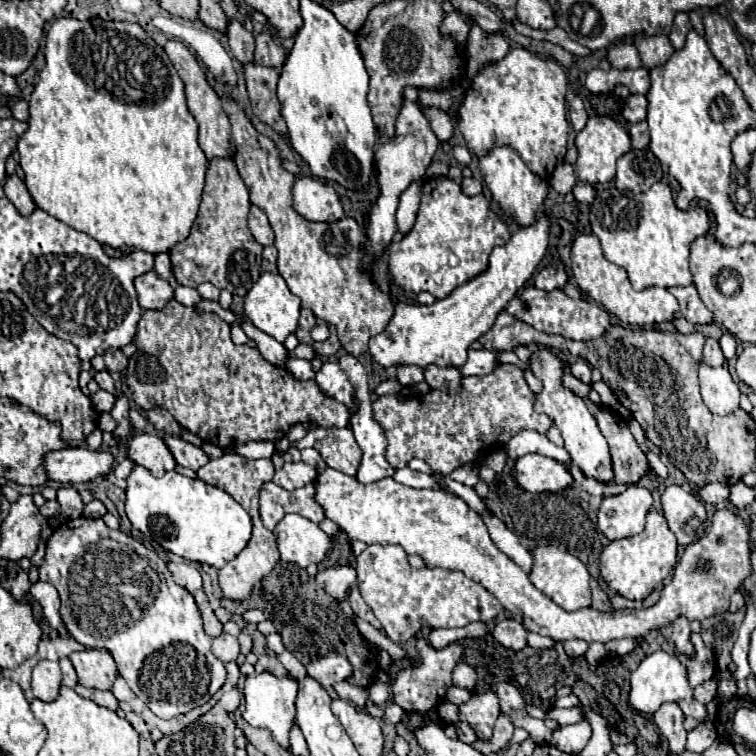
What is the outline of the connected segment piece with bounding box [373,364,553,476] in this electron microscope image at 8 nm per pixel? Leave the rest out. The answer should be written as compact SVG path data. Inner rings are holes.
M499 364L495 372L487 376L463 376L461 386L451 394L441 392L441 390L431 390L419 398L415 396L379 396L373 402L373 408L375 408L373 416L387 436L385 458L393 468L405 468L411 458L421 458L435 472L443 476L467 464L469 460L473 460L479 454L479 450L483 448L501 448L519 430L529 428L529 430L537 430L545 434L547 428L553 424L547 414L537 414L533 410L533 392L525 382L523 372L515 364Z

